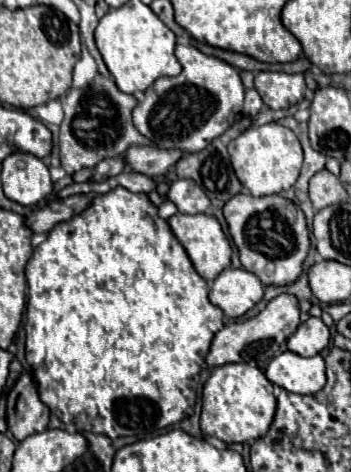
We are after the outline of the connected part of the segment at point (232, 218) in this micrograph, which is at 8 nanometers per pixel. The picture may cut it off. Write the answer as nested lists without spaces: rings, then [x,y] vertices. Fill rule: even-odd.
[[[240,193],[224,205],[224,217],[230,235],[238,245],[244,269],[254,273],[264,285],[290,285],[302,275],[302,265],[310,251],[310,231],[302,209],[298,209],[290,199],[282,195],[256,199],[250,193]],[[268,263],[274,263],[272,273],[266,271]]]

